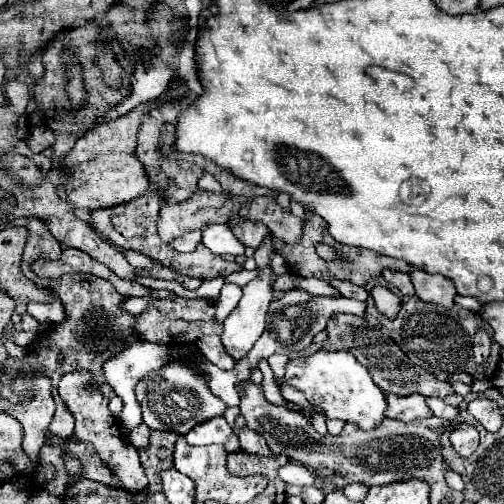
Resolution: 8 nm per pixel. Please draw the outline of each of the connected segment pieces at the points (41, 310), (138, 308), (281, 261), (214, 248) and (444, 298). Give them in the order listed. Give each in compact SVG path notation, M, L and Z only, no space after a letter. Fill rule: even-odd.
M58 295L50 303L30 303L28 305L28 313L32 317L36 317L38 321L50 321L50 323L66 321L66 311L64 311L64 305L60 303Z
M132 297L132 299L130 299L130 305L124 305L126 313L130 313L130 315L140 315L146 307L148 307L148 297L144 297L144 299Z
M274 253L270 260L272 272L276 275L282 275L288 271L288 266L284 257L279 253Z
M208 225L202 231L202 243L216 255L244 255L244 245L234 237L232 229L228 225Z
M414 269L410 273L416 295L422 301L434 303L434 305L442 305L444 309L452 309L454 307L454 297L456 297L456 289L454 283L448 281L442 275L430 275L426 271L418 271Z

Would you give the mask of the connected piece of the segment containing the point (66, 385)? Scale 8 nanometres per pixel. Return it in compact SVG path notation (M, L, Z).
M74 371L67 373L58 383L58 393L69 409L70 413L76 419L76 429L74 435L70 439L60 439L56 435L50 435L48 445L52 447L66 447L68 443L90 443L94 445L96 455L102 459L104 465L108 465L108 469L112 471L112 475L118 479L118 483L122 483L122 487L130 489L130 491L138 491L138 489L146 489L148 487L148 479L144 475L144 469L140 465L140 457L138 451L132 445L126 445L122 431L120 431L120 423L118 419L108 411L108 399L104 399L100 395L100 391L90 387L90 379L86 371Z

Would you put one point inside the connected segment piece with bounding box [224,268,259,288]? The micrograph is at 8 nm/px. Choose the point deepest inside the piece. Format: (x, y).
(241, 278)

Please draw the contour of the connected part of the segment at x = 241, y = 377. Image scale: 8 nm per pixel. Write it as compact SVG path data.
M290 289L286 291L280 299L274 299L270 303L270 309L266 313L266 331L262 333L262 337L254 343L254 347L248 351L246 357L242 357L240 361L236 361L232 371L222 371L216 365L212 365L208 359L198 357L198 367L204 371L208 387L214 391L214 395L218 395L228 407L236 407L240 403L238 393L234 389L234 383L238 381L246 381L250 379L250 375L258 369L258 363L262 359L268 359L274 353L284 353L290 355L292 351L304 349L312 343L312 337L320 331L324 331L326 321L330 319L332 313L352 313L352 315L364 315L366 313L366 303L362 301L354 301L354 299L332 299L332 297L314 297L302 289Z

